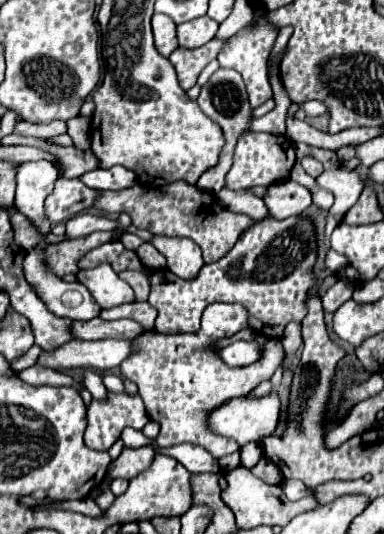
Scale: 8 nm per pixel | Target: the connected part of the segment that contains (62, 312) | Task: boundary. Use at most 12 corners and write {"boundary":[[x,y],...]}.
{"boundary":[[40,242],[24,258],[26,278],[62,318],[90,320],[100,306],[80,282],[50,274]]}

